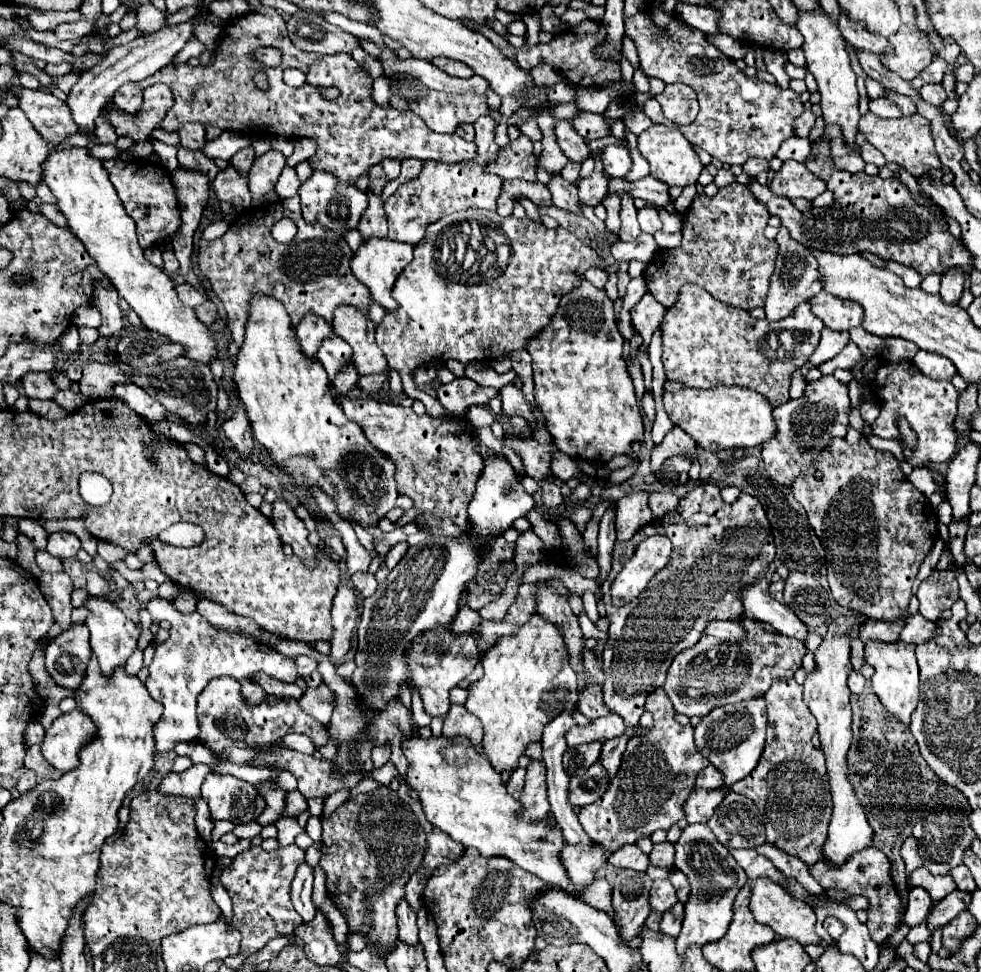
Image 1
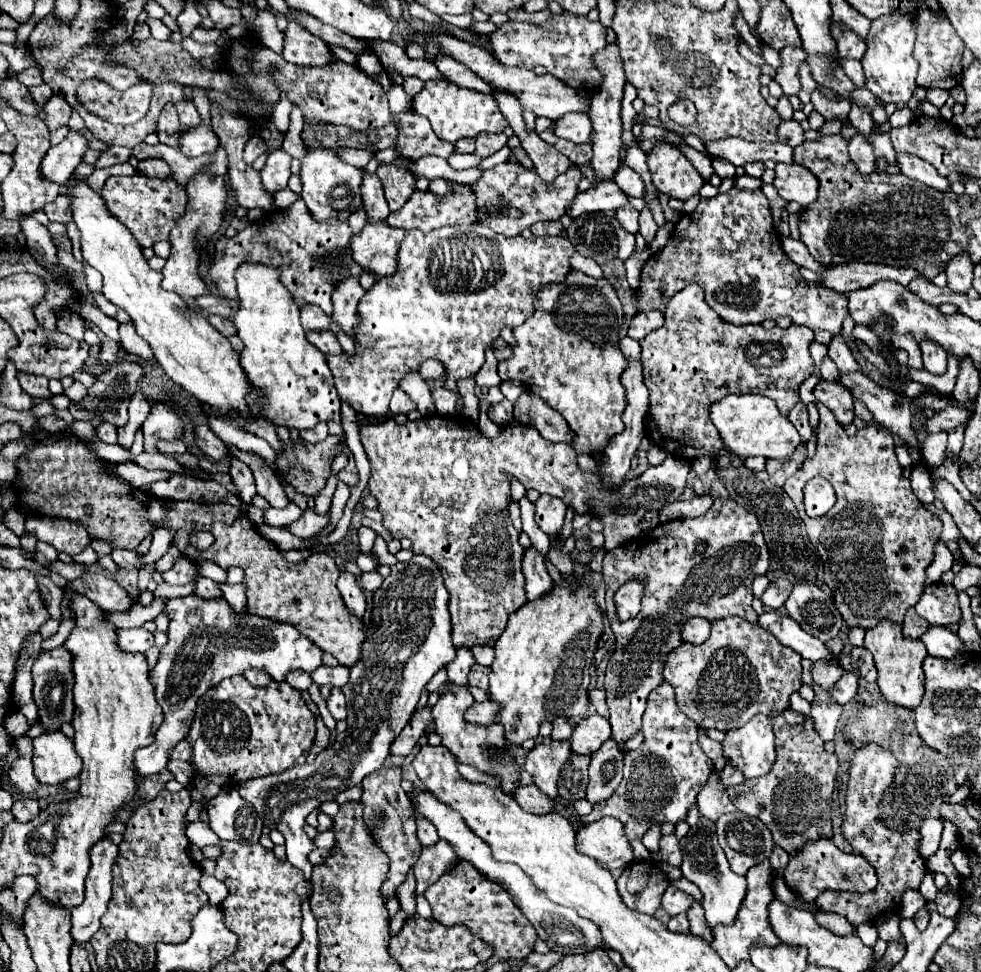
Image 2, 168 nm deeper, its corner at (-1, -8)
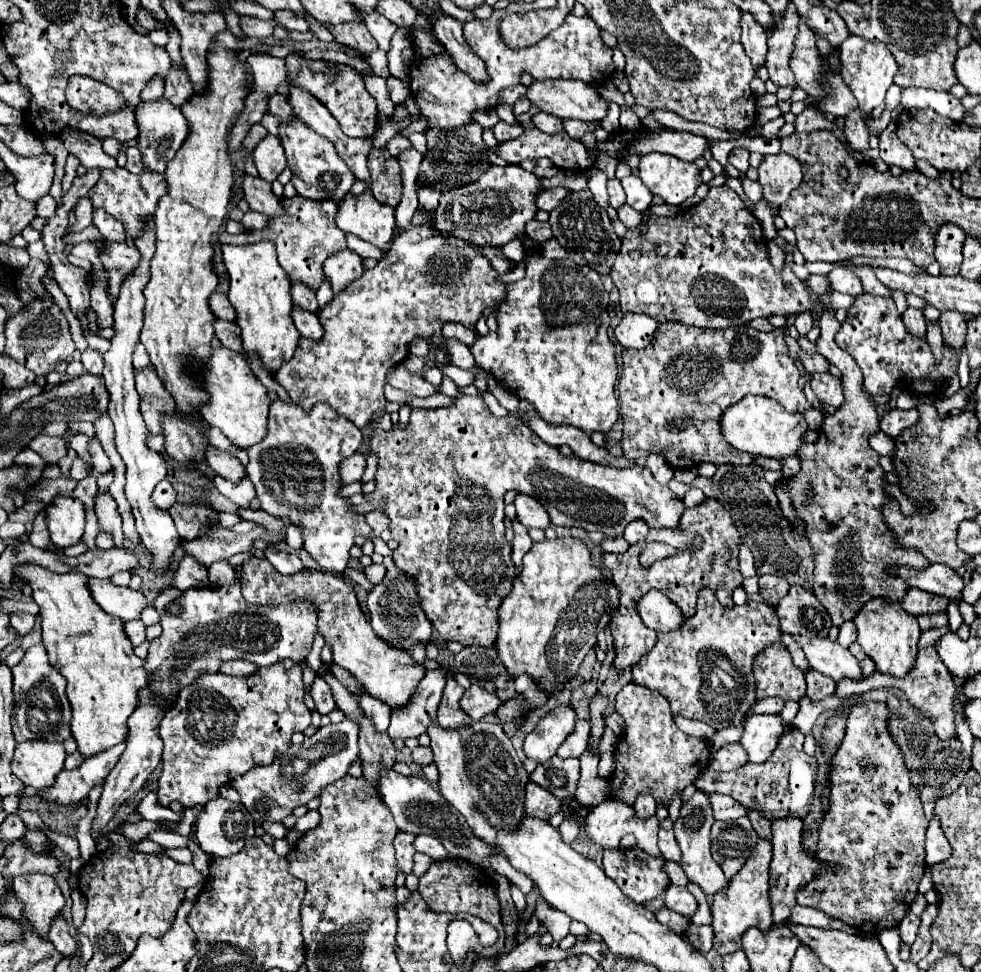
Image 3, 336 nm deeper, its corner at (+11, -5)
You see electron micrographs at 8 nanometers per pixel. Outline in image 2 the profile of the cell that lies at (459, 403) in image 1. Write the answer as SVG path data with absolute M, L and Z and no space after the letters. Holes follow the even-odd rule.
M438 386L432 390L432 396L434 396L434 404L436 404L436 410L440 416L456 416L456 408L458 408L458 400L460 400L458 392Z

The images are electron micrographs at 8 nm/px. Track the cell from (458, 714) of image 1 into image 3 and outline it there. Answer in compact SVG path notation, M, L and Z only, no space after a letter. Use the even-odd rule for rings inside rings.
M470 685L460 701L460 707L474 719L480 721L482 717L494 713L500 707L500 699L494 693L488 693L480 685Z

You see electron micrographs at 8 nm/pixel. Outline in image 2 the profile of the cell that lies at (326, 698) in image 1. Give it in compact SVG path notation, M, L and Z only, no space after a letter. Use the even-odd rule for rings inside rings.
M332 688L326 704L328 704L328 710L334 716L334 720L346 718L346 700L344 700L344 694L342 694L340 688Z

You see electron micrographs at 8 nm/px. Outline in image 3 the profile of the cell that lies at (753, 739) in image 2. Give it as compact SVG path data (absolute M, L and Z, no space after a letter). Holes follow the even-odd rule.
M752 715L744 721L744 735L740 743L748 751L750 763L764 763L776 749L786 723L780 715Z

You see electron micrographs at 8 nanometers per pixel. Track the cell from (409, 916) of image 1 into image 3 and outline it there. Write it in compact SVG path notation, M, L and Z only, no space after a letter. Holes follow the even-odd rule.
M398 831L396 839L394 839L394 847L396 847L396 861L398 861L398 869L400 871L410 871L412 869L412 855L416 853L414 849L414 833L404 833Z

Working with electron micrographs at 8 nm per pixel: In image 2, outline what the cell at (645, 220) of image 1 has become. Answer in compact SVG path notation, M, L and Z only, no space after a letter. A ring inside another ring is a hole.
M644 208L644 210L640 212L640 234L642 234L642 238L646 240L646 244L650 244L650 242L654 240L656 232L658 232L658 226L656 226L650 210Z

